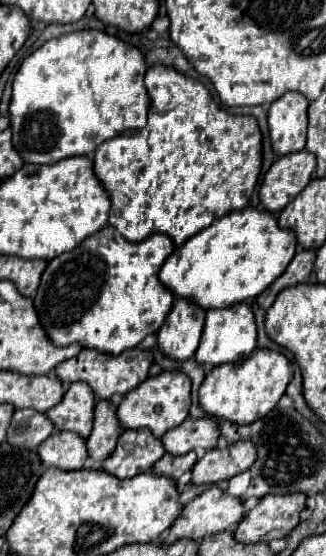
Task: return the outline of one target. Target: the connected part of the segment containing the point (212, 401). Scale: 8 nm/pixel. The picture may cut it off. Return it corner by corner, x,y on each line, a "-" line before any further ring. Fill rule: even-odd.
255,348
253,354
243,362
221,364
213,368
199,388
199,404
209,416
227,418
235,424
251,424
275,408
275,404
285,394
291,378
293,370
285,354
277,350

